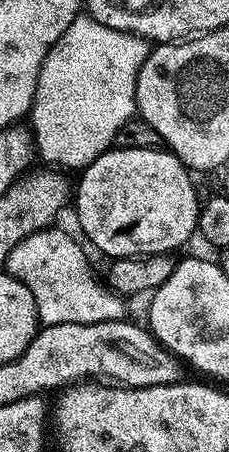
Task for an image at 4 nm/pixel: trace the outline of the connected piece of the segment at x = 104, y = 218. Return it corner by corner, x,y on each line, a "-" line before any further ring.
112,148
106,150
101,157
97,160
93,160
93,164
89,164
87,169
78,175
79,187
77,187
76,190
74,187
73,190
73,202
75,198
75,214
79,217
80,228
83,229
84,235
82,234
82,237
86,239
88,243
91,241
101,253
108,254
108,259
111,260
137,258
148,254
170,255
172,253
171,250
177,249
178,246
185,245
186,242
190,240
191,234
193,238
199,224
201,198
198,198
198,196
195,195
195,182
191,177
193,177
192,171
184,166
177,155
171,153
171,151
166,148
156,148
154,150
146,150
145,148
129,148
128,150
121,150

